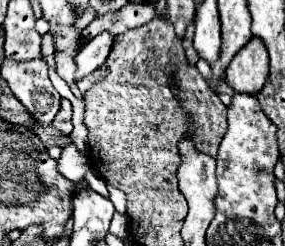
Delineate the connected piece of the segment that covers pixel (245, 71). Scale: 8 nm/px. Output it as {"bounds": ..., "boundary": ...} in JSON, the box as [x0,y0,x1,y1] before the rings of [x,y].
{"bounds":[226,38,268,94],"boundary":[[[250,38],[226,68],[226,80],[236,92],[256,94],[266,82],[268,50],[262,38]]]}

